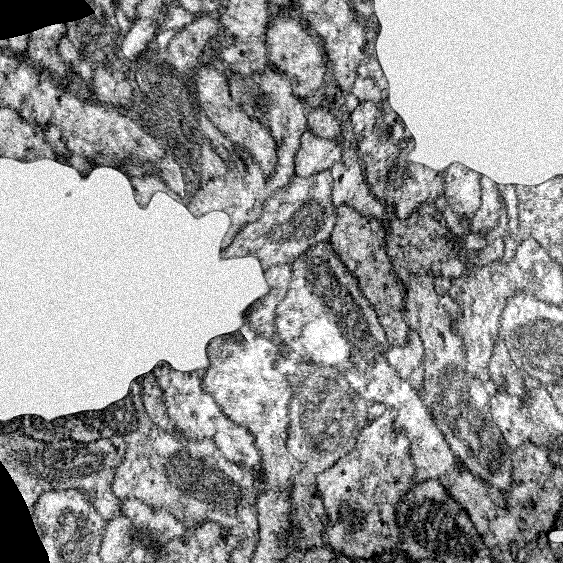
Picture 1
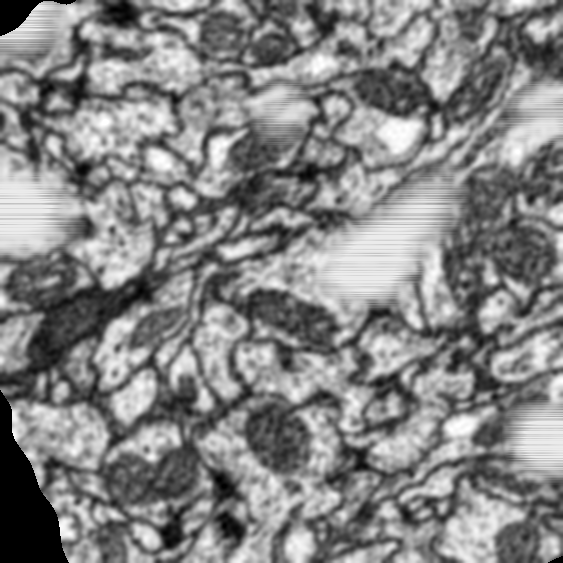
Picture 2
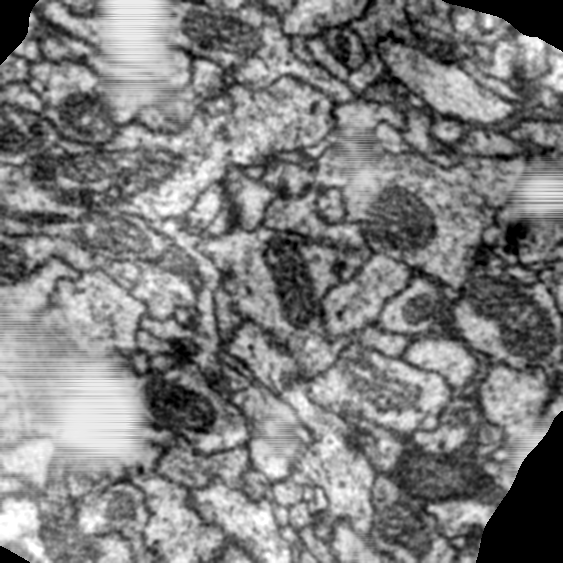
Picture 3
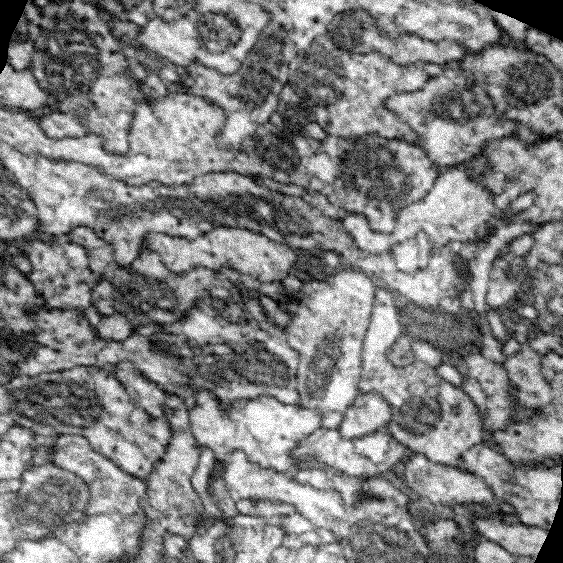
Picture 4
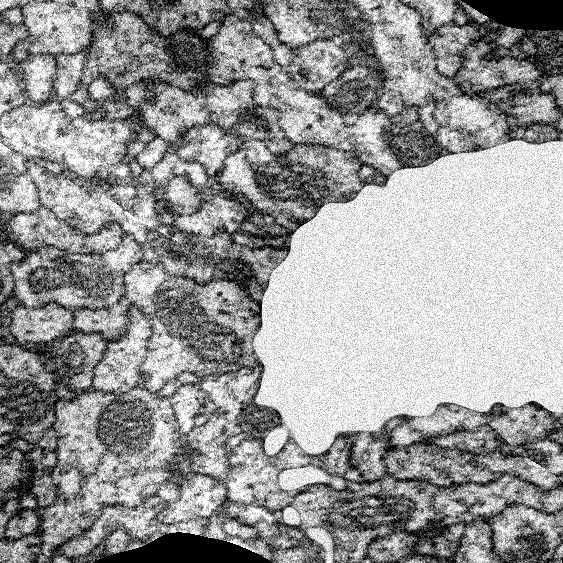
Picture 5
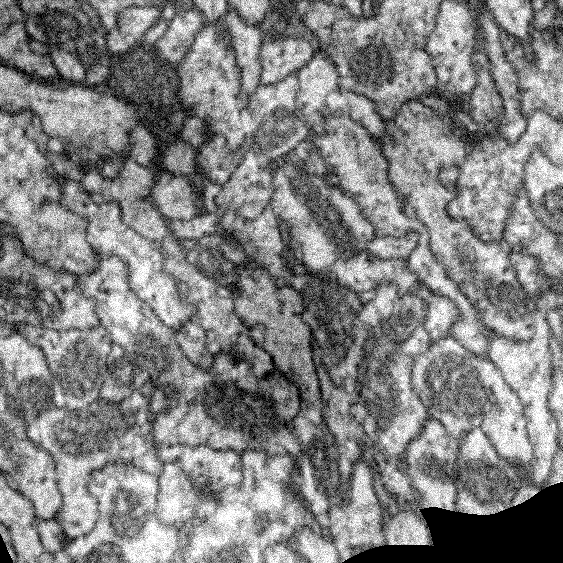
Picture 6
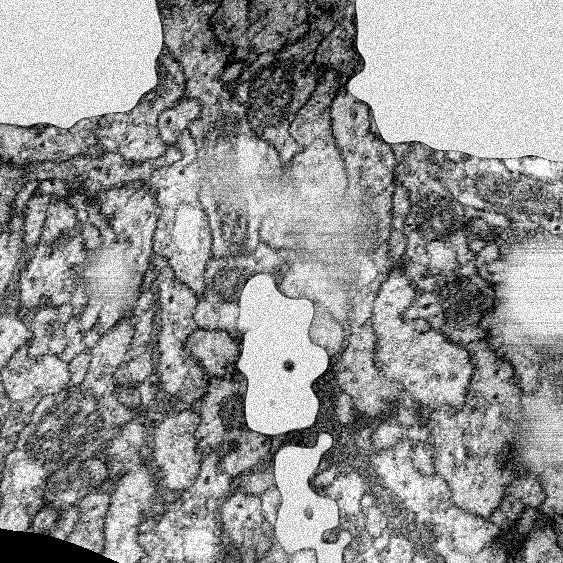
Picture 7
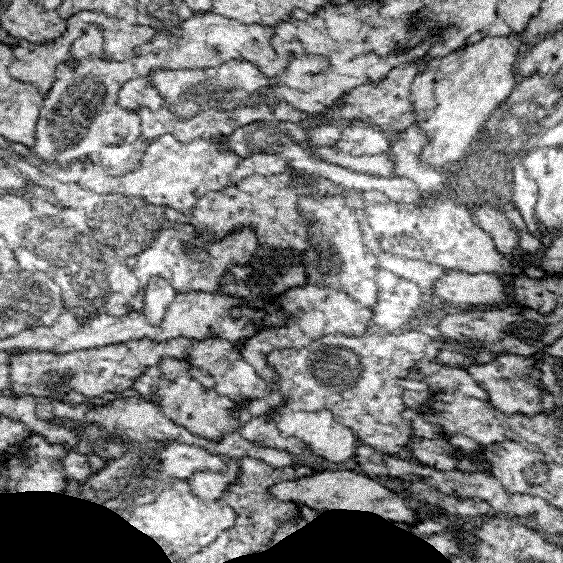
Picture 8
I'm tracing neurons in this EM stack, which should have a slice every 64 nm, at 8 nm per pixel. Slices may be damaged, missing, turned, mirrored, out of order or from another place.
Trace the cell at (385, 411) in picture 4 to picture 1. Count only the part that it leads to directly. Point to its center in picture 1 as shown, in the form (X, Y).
(315, 153)

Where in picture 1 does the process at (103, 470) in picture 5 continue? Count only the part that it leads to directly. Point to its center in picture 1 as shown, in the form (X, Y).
(396, 170)

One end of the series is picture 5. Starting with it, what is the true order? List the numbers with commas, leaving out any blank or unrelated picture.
5, 3, 2, 8, 6, 1, 7, 4

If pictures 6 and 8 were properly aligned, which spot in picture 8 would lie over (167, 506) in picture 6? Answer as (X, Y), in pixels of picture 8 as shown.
(32, 4)

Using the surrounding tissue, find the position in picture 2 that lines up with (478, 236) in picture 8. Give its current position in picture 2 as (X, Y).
(95, 358)

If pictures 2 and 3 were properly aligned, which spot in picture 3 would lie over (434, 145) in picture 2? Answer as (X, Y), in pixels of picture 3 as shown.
(69, 260)

